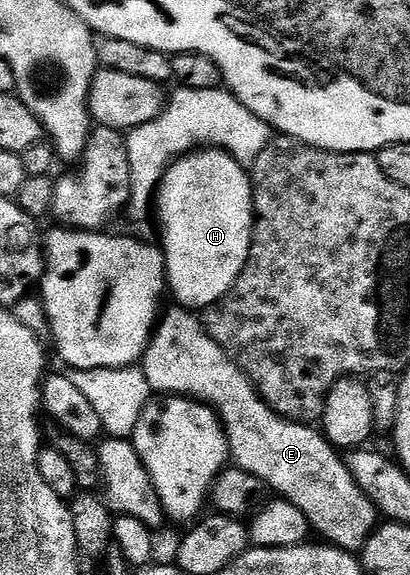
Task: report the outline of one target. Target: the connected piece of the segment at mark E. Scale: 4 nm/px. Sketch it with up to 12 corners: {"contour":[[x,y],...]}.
{"contour":[[184,308],[145,350],[150,391],[216,410],[232,465],[326,543],[364,550],[372,500],[320,429],[269,409]]}

